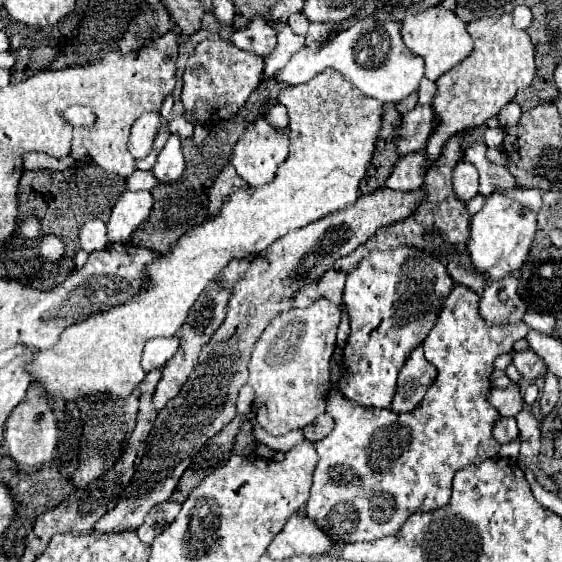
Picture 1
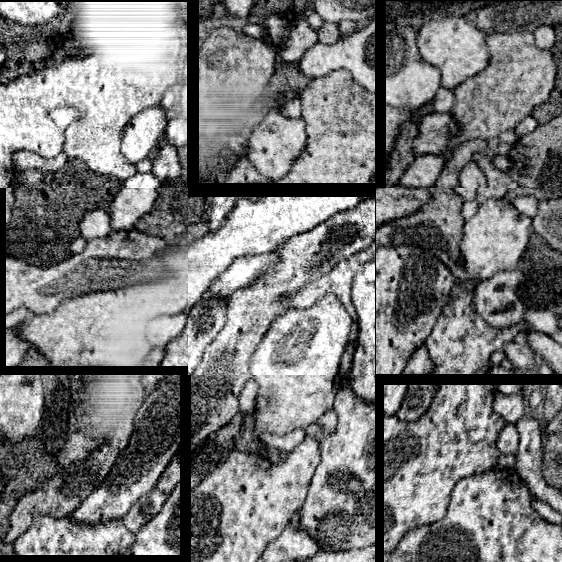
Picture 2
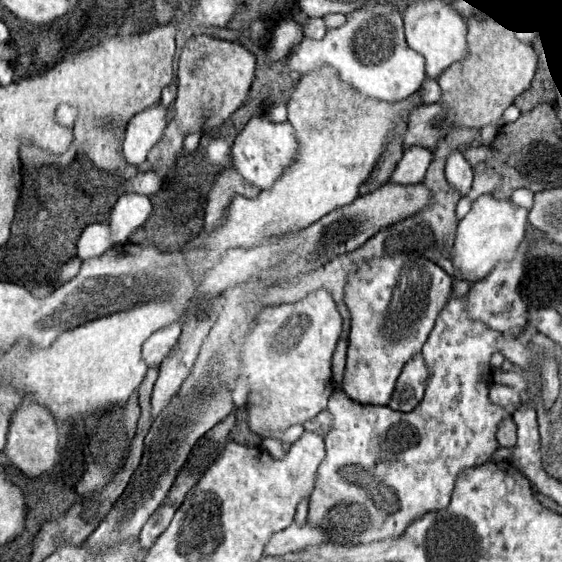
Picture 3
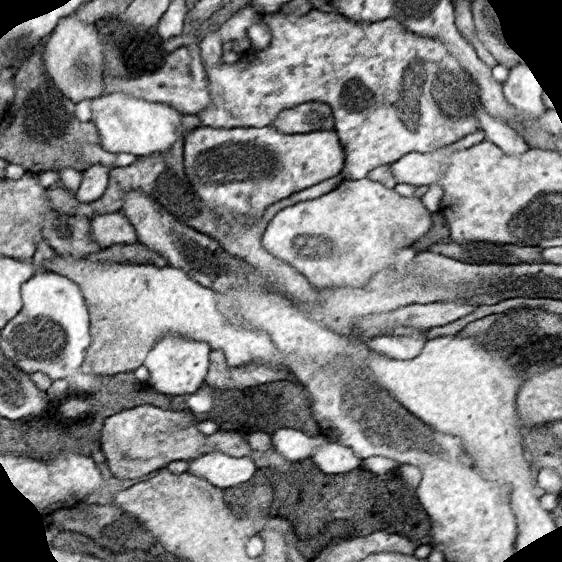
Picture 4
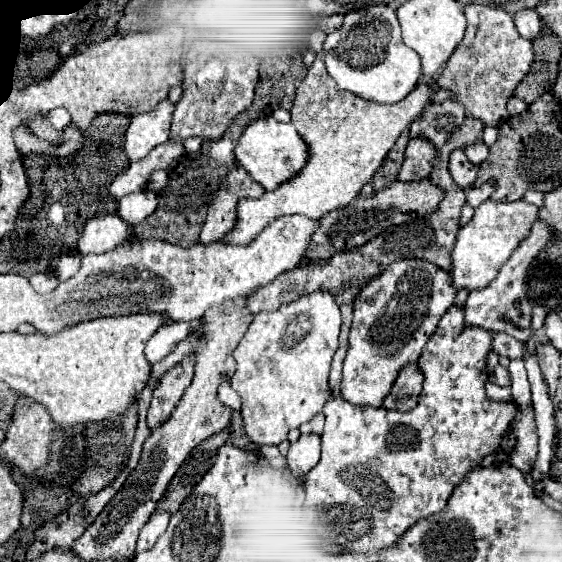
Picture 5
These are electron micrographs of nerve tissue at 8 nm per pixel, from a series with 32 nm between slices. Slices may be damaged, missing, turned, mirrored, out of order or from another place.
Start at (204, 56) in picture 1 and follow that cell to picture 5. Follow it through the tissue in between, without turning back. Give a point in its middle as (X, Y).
(220, 77)

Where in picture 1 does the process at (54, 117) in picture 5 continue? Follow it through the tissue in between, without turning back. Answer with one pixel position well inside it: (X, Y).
(79, 116)

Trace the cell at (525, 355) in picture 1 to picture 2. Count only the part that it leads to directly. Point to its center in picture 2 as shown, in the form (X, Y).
(523, 359)

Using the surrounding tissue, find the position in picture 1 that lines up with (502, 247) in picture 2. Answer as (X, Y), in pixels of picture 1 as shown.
(506, 245)

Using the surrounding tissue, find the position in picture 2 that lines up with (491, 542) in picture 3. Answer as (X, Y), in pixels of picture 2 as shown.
(488, 551)

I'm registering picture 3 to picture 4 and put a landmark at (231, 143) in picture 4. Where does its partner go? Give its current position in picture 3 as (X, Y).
(423, 314)

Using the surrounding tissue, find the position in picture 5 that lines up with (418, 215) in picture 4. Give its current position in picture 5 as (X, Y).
(265, 434)

